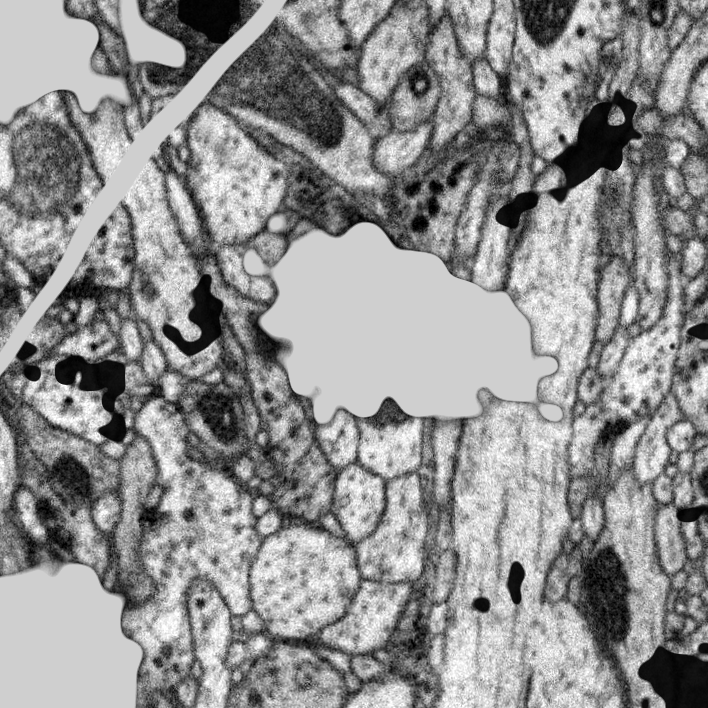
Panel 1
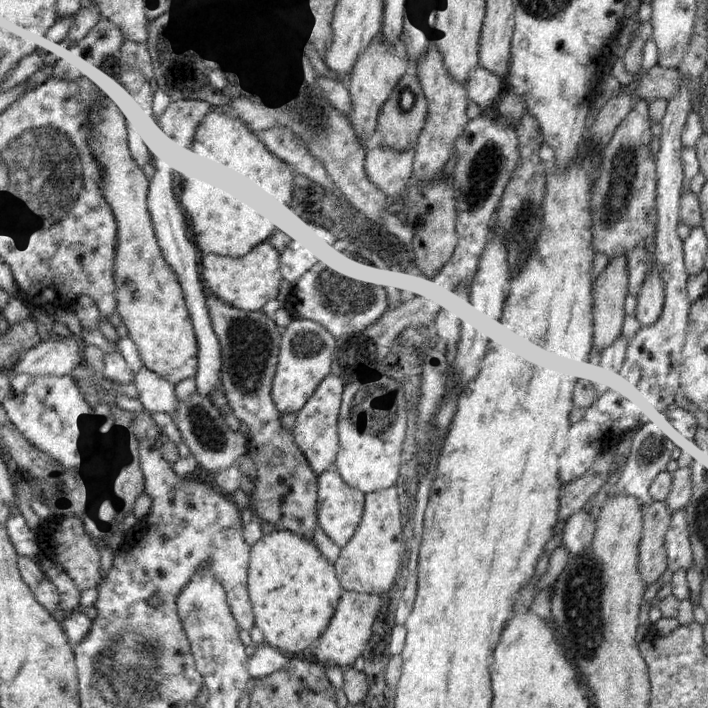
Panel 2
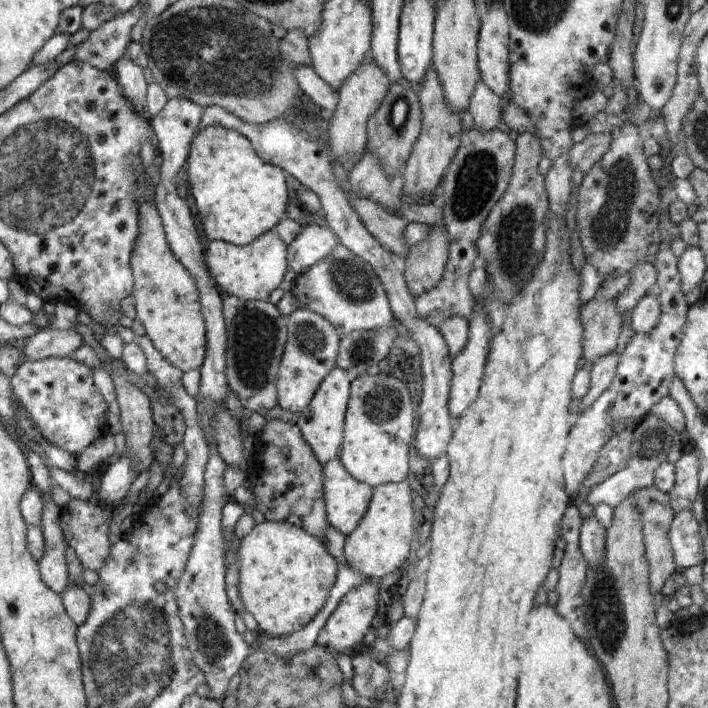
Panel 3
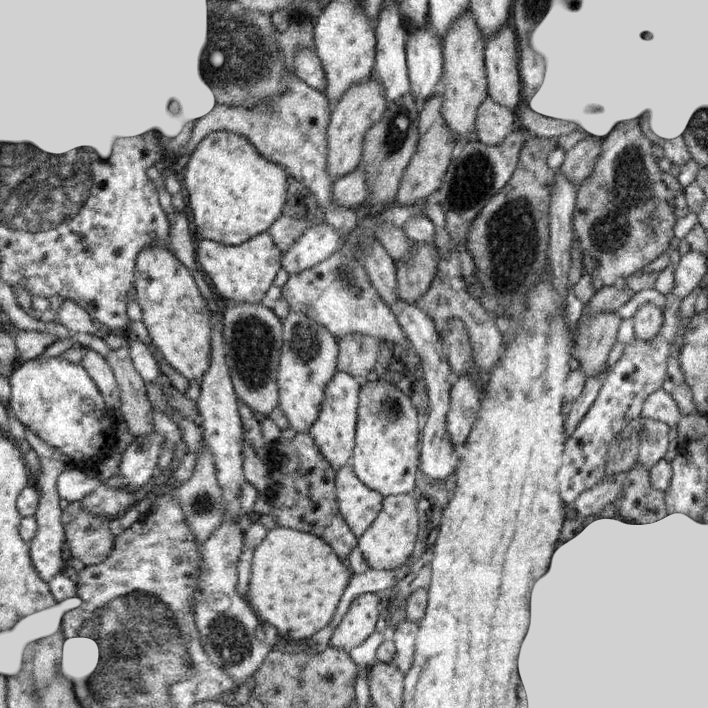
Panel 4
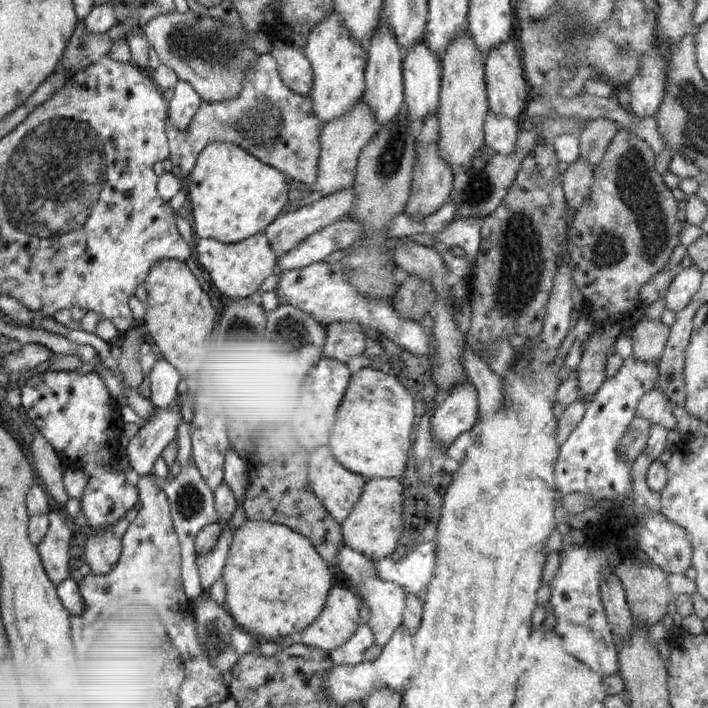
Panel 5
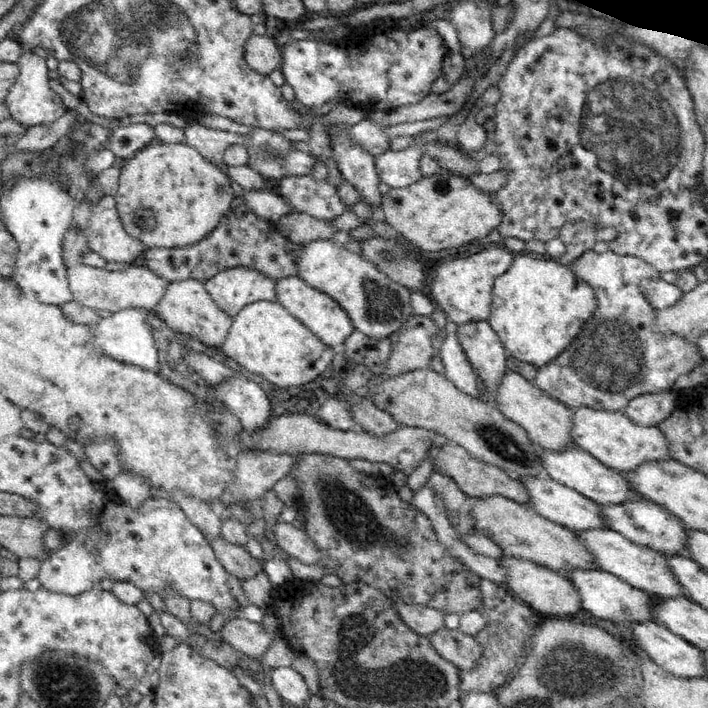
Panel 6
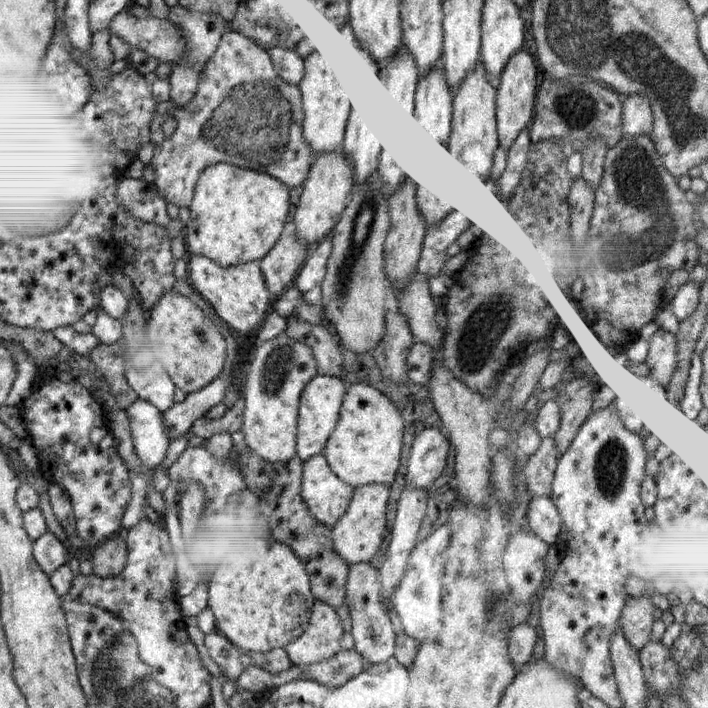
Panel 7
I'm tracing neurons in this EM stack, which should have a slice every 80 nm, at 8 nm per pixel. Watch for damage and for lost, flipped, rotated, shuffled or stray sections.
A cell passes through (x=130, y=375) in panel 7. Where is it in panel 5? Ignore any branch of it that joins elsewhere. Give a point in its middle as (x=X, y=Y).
(x=164, y=379)

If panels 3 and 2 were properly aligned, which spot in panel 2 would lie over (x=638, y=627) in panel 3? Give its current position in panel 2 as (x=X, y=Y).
(x=619, y=639)

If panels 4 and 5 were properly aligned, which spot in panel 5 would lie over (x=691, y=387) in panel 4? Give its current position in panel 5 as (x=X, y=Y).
(x=688, y=392)

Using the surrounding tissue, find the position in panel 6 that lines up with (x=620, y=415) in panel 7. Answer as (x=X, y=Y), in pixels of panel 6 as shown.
(x=205, y=593)

